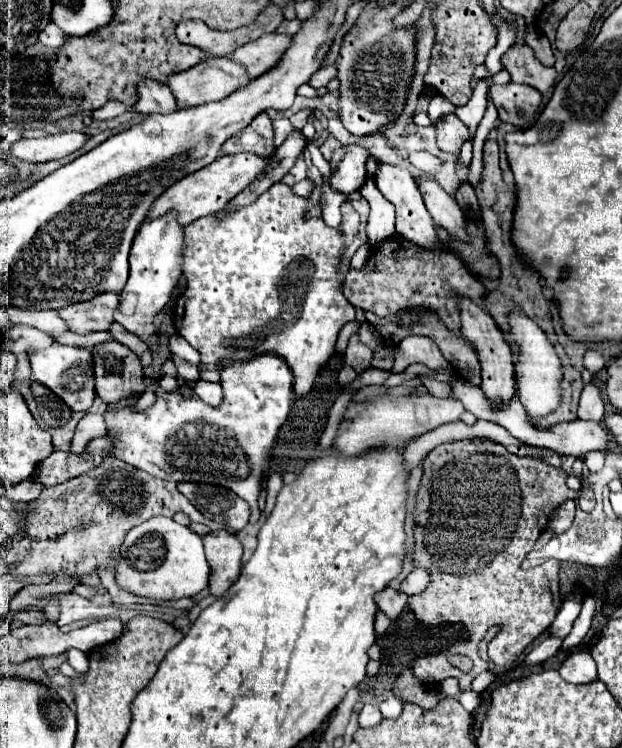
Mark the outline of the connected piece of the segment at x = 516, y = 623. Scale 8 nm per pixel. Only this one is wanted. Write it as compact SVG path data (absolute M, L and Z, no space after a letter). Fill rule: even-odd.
M465 439L453 441L435 447L429 457L423 461L423 479L417 493L417 515L415 515L415 565L431 571L431 585L417 597L409 597L409 607L415 617L425 625L443 625L443 623L461 623L469 635L469 639L449 647L441 655L421 657L413 663L413 673L427 681L439 683L447 677L457 677L461 687L469 685L481 671L481 657L477 653L477 645L489 627L501 625L501 631L489 643L489 661L501 667L515 663L515 659L525 651L529 643L533 643L541 633L549 629L555 621L561 607L561 591L559 591L559 573L555 567L531 567L529 571L521 569L521 561L533 549L539 535L545 531L549 515L559 503L567 499L575 499L575 491L565 485L567 473L557 467L547 465L541 459L519 457L509 453L503 445L489 439ZM449 655L467 655L473 661L473 669L469 673L459 671L447 659Z

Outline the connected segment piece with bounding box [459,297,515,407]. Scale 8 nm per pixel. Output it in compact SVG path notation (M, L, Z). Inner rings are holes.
M463 297L459 301L459 313L461 313L461 333L465 339L471 339L475 343L475 349L479 351L479 361L481 361L481 375L483 375L483 393L487 399L491 399L493 407L503 407L513 399L515 393L515 377L513 377L513 353L509 343L503 337L503 331L497 327L493 317L479 307L475 301L469 297Z

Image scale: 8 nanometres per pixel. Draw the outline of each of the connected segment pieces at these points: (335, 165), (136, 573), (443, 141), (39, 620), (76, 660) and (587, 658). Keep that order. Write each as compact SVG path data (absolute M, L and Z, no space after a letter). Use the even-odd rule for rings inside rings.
M355 143L337 149L331 157L331 187L339 193L359 191L367 181L365 159L369 155L369 149Z
M151 517L143 525L133 527L121 547L115 567L117 585L149 599L181 599L193 597L207 589L211 565L205 559L201 537L185 525L169 517Z
M445 115L435 123L437 129L437 143L441 151L459 153L461 145L471 139L471 131L465 123L457 119L457 115Z
M21 611L15 615L15 619L28 625L41 625L47 621L42 611Z
M67 649L67 663L69 663L75 671L79 671L79 673L85 673L85 671L89 669L89 661L87 661L85 653L79 651L79 649Z
M579 651L579 653L569 655L567 661L561 665L559 673L567 683L575 683L575 685L593 683L597 679L595 661L593 661L591 653L587 653L587 651Z

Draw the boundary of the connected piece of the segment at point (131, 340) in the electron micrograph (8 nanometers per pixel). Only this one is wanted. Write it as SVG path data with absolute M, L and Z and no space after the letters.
M113 323L111 333L113 333L113 337L115 337L119 343L127 345L127 347L129 347L133 353L143 355L143 353L147 351L147 343L145 343L145 341L141 341L141 339L139 339L135 333L131 333L131 331L123 329L119 323Z

